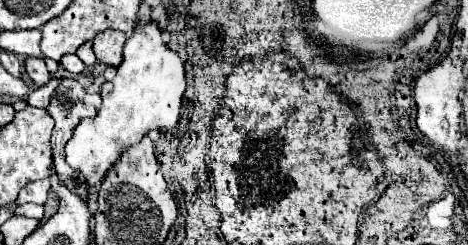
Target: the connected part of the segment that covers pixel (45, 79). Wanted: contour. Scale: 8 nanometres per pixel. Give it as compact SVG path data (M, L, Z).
M26 58L26 72L36 86L46 86L52 78L42 58Z

